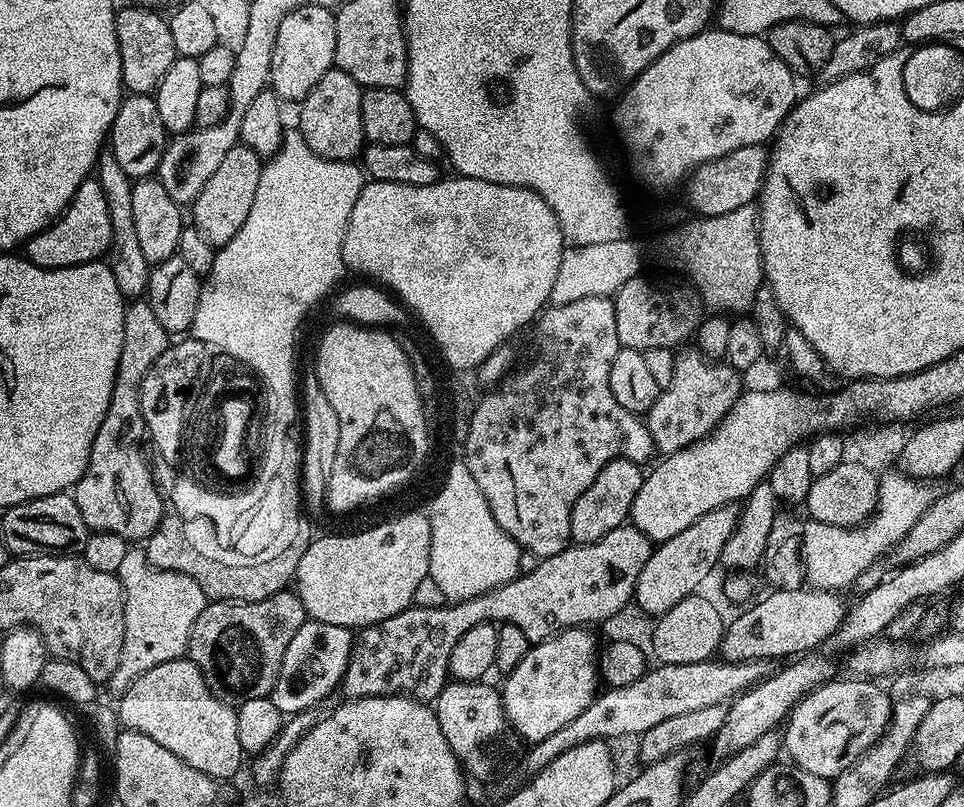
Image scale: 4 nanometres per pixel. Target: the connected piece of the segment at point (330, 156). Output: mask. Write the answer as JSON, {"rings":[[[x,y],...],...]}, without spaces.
{"rings":[[[330,67],[322,78],[299,101],[300,124],[298,131],[318,154],[327,160],[355,161],[366,147],[364,131],[362,130],[362,85],[350,74],[346,74],[338,67]]]}

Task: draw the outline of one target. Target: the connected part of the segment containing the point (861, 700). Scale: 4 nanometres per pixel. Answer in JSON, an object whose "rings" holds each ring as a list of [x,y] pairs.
{"rings":[[[830,679],[803,696],[793,705],[782,724],[782,748],[786,754],[788,751],[787,759],[796,767],[806,770],[810,774],[818,774],[818,778],[829,782],[835,781],[836,777],[841,776],[858,757],[866,754],[866,750],[870,750],[870,746],[874,746],[874,742],[878,742],[878,738],[886,730],[888,723],[892,721],[894,703],[893,697],[888,697],[876,685],[879,683],[873,682],[871,679],[840,679]]]}

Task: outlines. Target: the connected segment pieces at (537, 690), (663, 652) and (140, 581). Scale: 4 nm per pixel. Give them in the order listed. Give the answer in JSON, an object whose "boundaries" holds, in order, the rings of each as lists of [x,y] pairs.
{"boundaries":[[[[587,627],[564,628],[548,640],[531,645],[526,658],[522,658],[522,662],[518,662],[518,666],[514,666],[514,670],[503,677],[504,684],[502,683],[500,688],[500,697],[504,707],[504,717],[508,720],[511,731],[519,739],[521,736],[522,739],[528,740],[529,745],[542,742],[554,731],[578,718],[597,697],[598,643],[596,644],[596,636],[592,632],[595,631]]],[[[693,594],[682,598],[678,606],[670,606],[666,614],[662,614],[653,624],[652,652],[660,664],[681,666],[687,663],[711,660],[719,653],[720,643],[724,637],[726,616],[720,613],[720,608],[712,600],[707,600],[701,594]]],[[[140,546],[129,547],[115,574],[124,591],[124,641],[122,658],[118,658],[118,670],[114,670],[110,687],[116,694],[123,694],[146,670],[154,670],[162,662],[179,660],[187,653],[190,630],[198,622],[198,614],[202,614],[206,597],[194,578],[154,567]]]]}

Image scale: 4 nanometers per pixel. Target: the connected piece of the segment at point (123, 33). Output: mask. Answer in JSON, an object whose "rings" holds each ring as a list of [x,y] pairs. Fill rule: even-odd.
{"rings":[[[123,8],[116,13],[118,54],[122,58],[122,82],[129,93],[147,96],[166,78],[166,70],[174,66],[176,51],[167,19],[148,8]]]}

